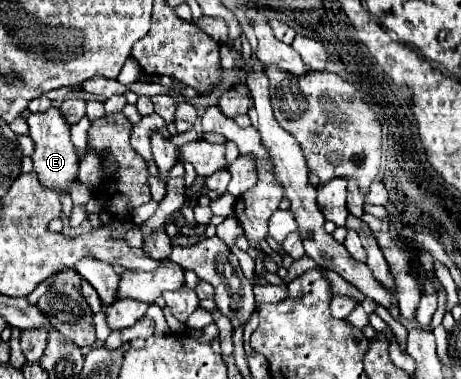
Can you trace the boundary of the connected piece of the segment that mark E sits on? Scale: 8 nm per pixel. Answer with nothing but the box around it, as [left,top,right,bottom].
[28,109,78,193]

